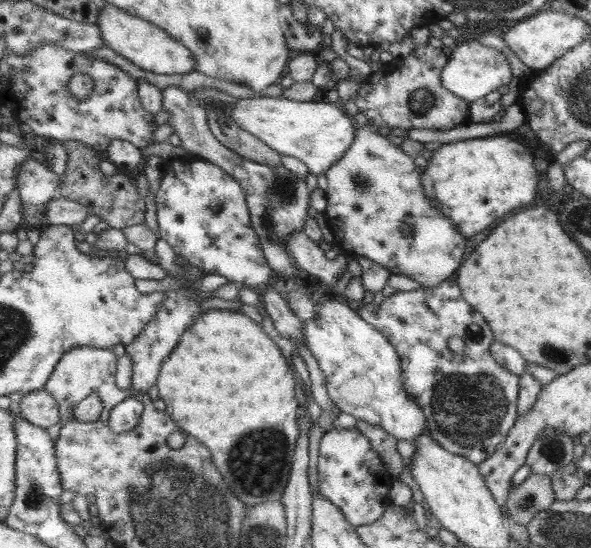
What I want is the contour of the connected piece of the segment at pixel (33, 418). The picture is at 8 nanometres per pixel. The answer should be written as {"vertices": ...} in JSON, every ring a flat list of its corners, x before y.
{"vertices":[[46,389,23,394,16,407,19,408,23,418,37,426,53,431,62,423,62,409,58,398]]}

